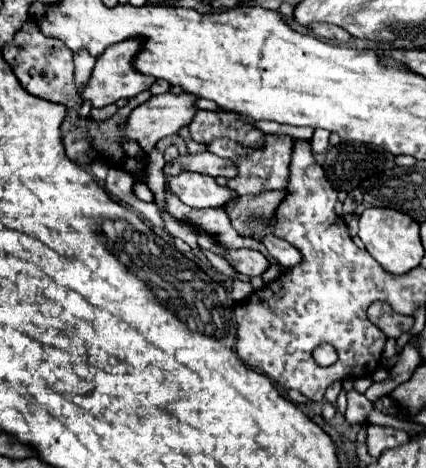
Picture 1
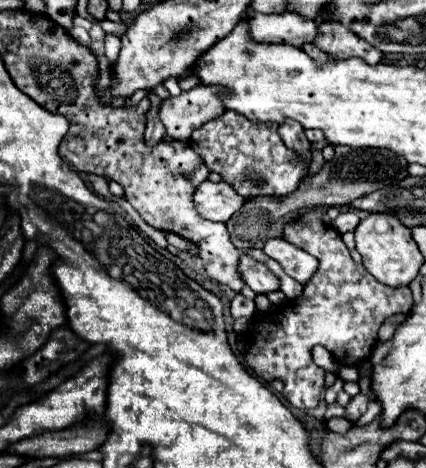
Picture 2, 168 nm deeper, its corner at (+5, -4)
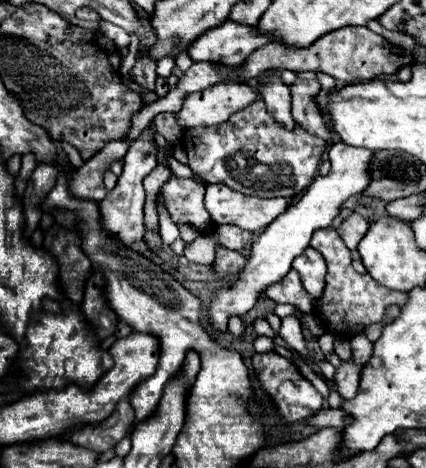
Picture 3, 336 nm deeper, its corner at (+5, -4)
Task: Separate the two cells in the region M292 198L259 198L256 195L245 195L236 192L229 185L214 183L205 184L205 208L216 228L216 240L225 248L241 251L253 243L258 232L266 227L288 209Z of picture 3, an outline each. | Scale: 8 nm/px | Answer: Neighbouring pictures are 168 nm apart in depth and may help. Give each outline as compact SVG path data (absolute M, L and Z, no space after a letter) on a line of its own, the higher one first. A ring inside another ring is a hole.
M214 183L205 184L205 208L210 215L212 223L221 226L224 224L233 224L244 230L260 232L288 209L292 198L259 198L256 195L245 195L236 192L229 185Z
M233 224L215 225L214 228L216 228L216 240L220 240L220 245L236 251L244 250L258 235L257 231L244 230Z

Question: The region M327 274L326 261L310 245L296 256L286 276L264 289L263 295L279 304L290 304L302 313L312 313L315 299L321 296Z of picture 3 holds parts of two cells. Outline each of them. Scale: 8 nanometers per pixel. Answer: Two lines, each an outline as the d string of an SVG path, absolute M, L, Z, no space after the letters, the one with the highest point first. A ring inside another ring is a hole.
M310 245L296 256L292 262L291 269L296 270L300 276L301 285L309 296L317 299L325 286L327 274L326 261L320 252L311 248Z
M294 269L288 271L282 280L264 289L263 295L276 303L290 304L300 309L302 313L312 313L315 303L315 298L304 291L300 276Z

